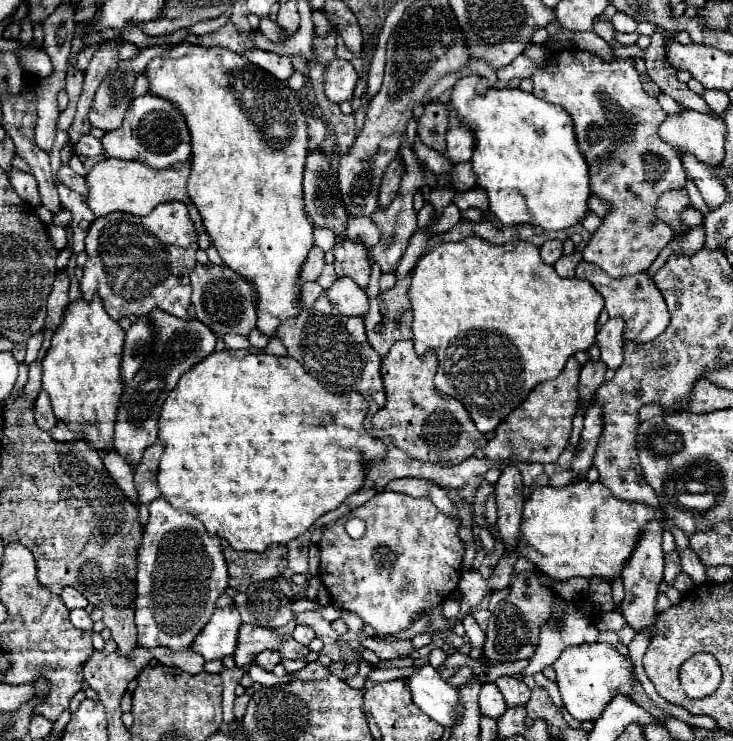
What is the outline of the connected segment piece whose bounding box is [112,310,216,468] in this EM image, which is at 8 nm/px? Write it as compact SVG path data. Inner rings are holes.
M152 310L150 312L150 322L158 330L158 340L154 348L154 356L144 362L144 366L138 370L138 374L132 378L132 382L124 388L124 394L118 404L118 414L116 414L116 426L114 426L114 450L134 468L142 452L154 444L158 438L158 414L162 408L162 402L166 400L168 392L176 386L178 378L188 372L196 362L206 358L208 354L214 352L216 346L216 336L208 326L204 326L198 320L182 320L174 318L162 310Z

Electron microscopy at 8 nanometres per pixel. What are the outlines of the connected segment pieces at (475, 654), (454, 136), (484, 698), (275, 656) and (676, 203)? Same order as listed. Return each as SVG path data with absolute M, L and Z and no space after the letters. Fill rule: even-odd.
M466 616L466 618L462 620L462 624L464 624L466 636L470 638L470 644L472 644L470 658L480 658L480 654L482 654L482 646L484 646L484 640L486 640L484 630L478 626L478 622L474 620L474 616Z
M456 124L446 134L444 158L448 158L452 164L468 162L470 160L470 154L472 154L472 146L474 146L474 138L472 138L470 130L466 130L464 126Z
M482 684L482 690L480 690L480 712L482 716L488 716L488 718L500 718L506 710L506 704L504 704L504 698L498 690L496 684Z
M264 650L264 652L260 652L260 654L254 658L254 664L258 664L258 666L262 666L264 670L272 672L272 668L274 668L280 660L282 660L282 656L280 656L276 650Z
M670 190L668 194L662 194L660 200L658 200L658 208L656 208L656 216L668 224L672 224L678 232L682 232L684 228L678 224L678 218L680 218L680 212L688 206L688 194L686 190Z

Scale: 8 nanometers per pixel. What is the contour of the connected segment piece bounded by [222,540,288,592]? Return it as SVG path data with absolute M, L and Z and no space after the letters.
M222 540L224 558L228 564L230 588L238 592L246 592L252 582L276 578L288 566L288 548L286 546L272 546L264 552L236 552L232 550L226 540Z

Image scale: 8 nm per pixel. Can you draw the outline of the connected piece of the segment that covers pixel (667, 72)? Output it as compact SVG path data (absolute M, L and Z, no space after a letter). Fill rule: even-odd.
M658 32L652 34L652 44L644 50L644 62L646 62L646 72L650 74L652 82L664 94L674 98L684 108L692 108L692 110L698 110L698 112L714 114L702 96L694 94L684 82L680 82L676 78L674 68L666 62L666 56L664 56L664 36L662 34L658 34Z

